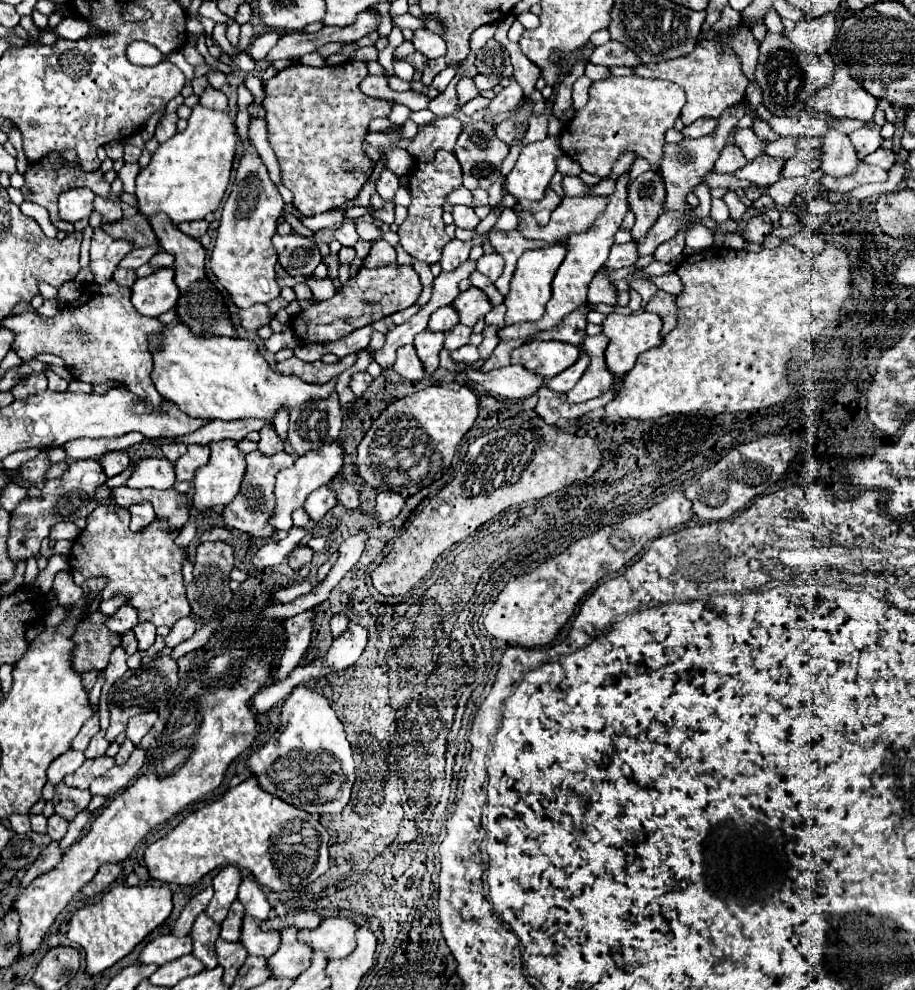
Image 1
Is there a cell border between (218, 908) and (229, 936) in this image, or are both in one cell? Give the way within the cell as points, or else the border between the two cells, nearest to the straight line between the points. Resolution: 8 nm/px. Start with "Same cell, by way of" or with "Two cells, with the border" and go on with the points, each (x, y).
Two cells, with the border (220, 925), (226, 919), (232, 902), (234, 902), (234, 900), (237, 899)

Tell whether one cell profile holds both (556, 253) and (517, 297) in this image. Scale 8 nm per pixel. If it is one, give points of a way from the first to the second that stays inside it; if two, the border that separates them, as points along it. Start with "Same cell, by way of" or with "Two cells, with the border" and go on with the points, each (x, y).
Same cell, by way of (532, 289), (524, 294)

